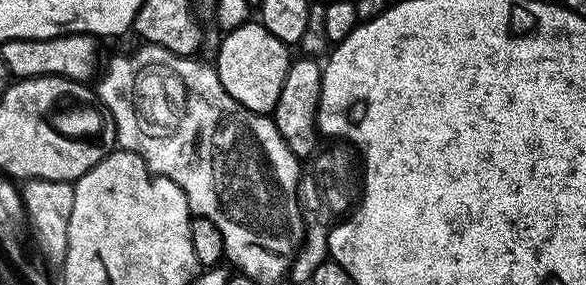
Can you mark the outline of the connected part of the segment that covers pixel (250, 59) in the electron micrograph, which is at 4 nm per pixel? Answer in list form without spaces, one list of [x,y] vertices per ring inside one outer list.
[[[259,21],[243,23],[223,36],[220,52],[216,55],[214,66],[226,93],[234,97],[246,109],[259,115],[268,115],[278,105],[278,93],[286,81],[290,62],[289,44],[278,41]]]

